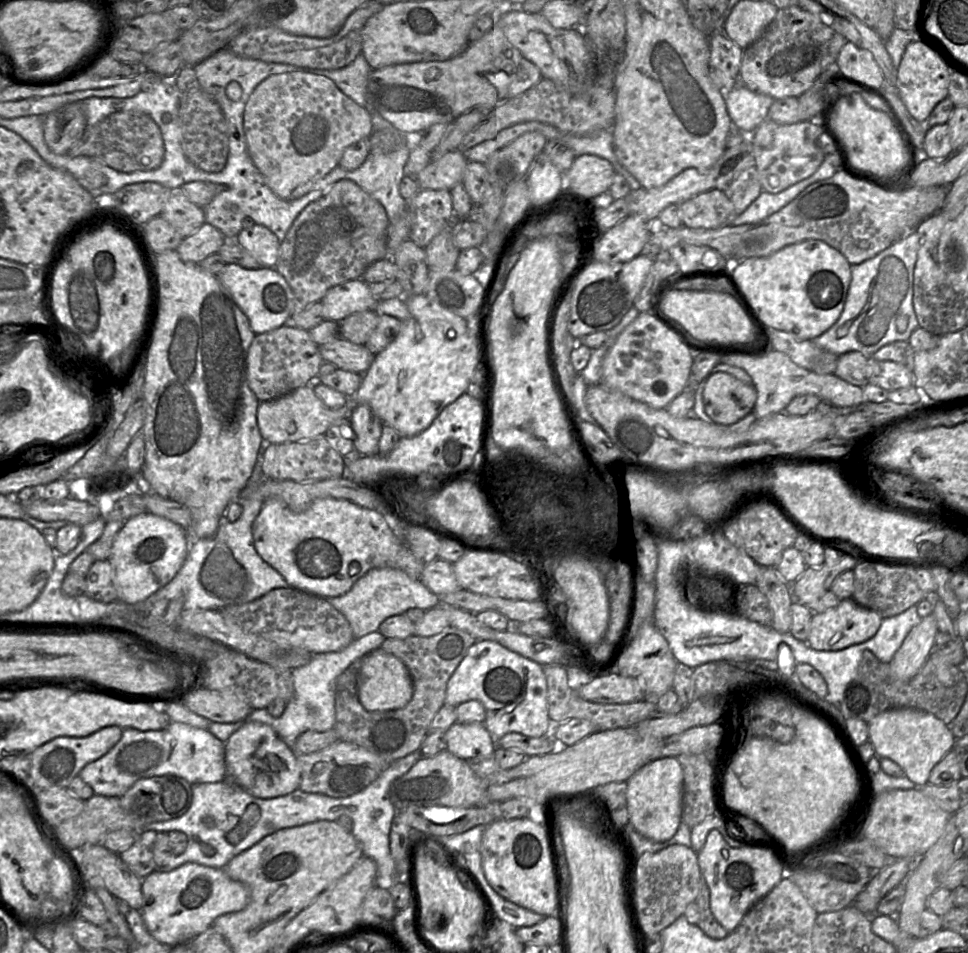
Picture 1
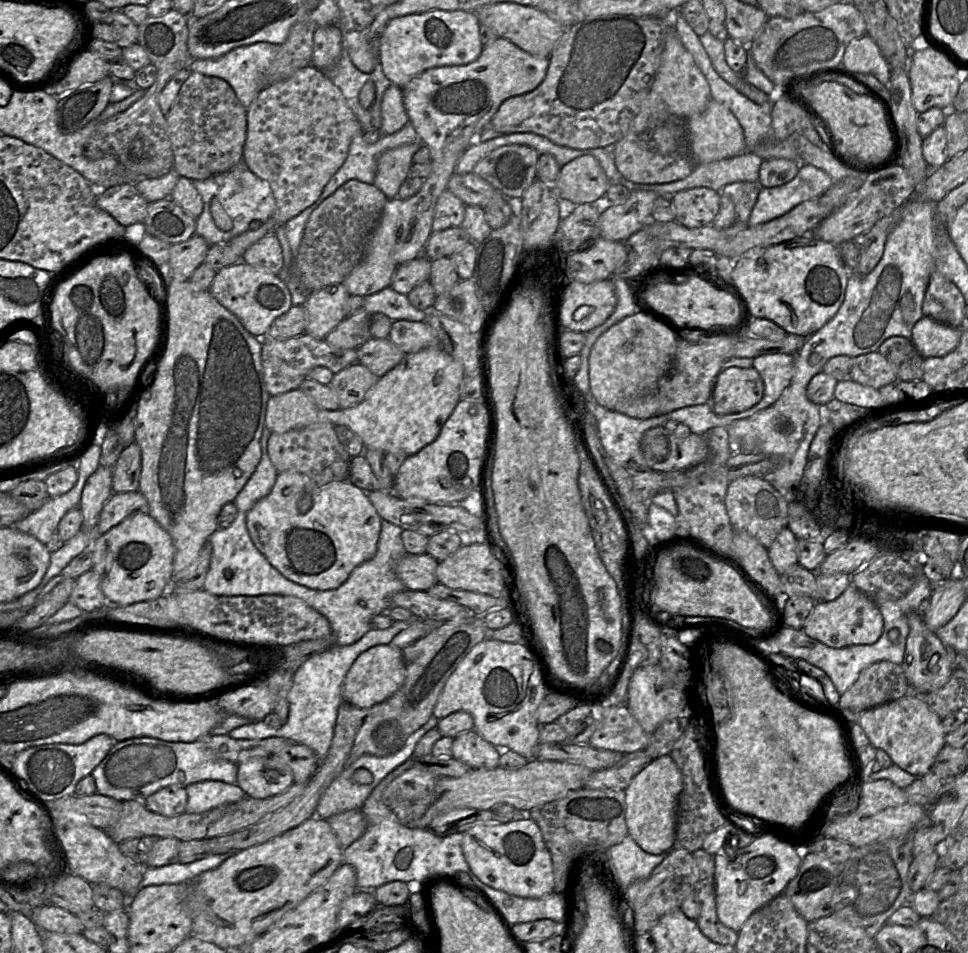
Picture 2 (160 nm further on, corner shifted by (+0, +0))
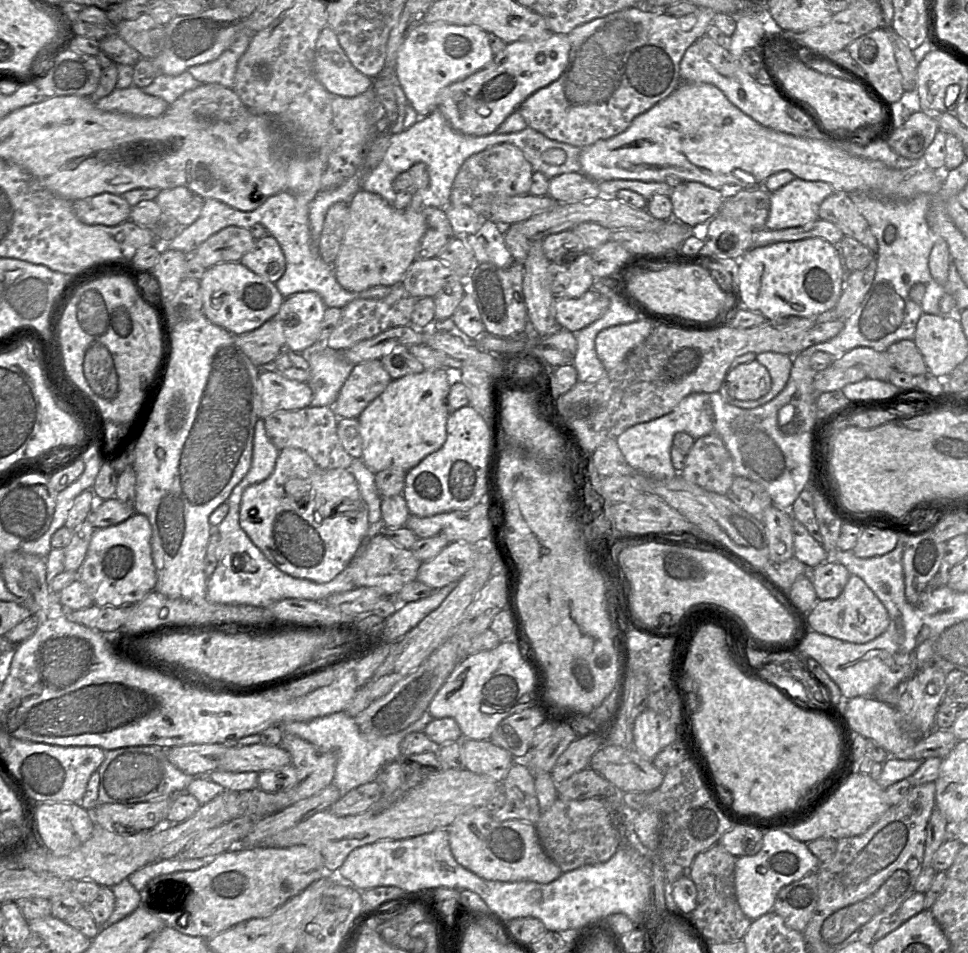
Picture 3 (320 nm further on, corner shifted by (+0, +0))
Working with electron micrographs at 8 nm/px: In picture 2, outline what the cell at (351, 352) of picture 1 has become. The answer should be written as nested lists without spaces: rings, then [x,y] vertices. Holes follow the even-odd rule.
[[[389,337],[370,338],[356,348],[358,362],[376,376],[381,377],[399,364],[406,353],[398,348]]]

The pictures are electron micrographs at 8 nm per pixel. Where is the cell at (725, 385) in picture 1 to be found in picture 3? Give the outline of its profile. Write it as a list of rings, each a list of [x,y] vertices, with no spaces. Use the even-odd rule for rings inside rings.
[[[757,360],[729,369],[725,381],[729,395],[739,401],[758,400],[771,389],[770,374]]]

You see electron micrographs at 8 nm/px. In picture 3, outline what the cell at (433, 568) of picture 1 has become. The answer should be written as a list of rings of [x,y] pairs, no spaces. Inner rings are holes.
[[[379,534],[366,538],[349,563],[353,568],[353,583],[355,587],[379,587],[389,597],[395,597],[401,588],[414,580],[422,561],[417,559],[410,549],[398,546],[386,536]]]

